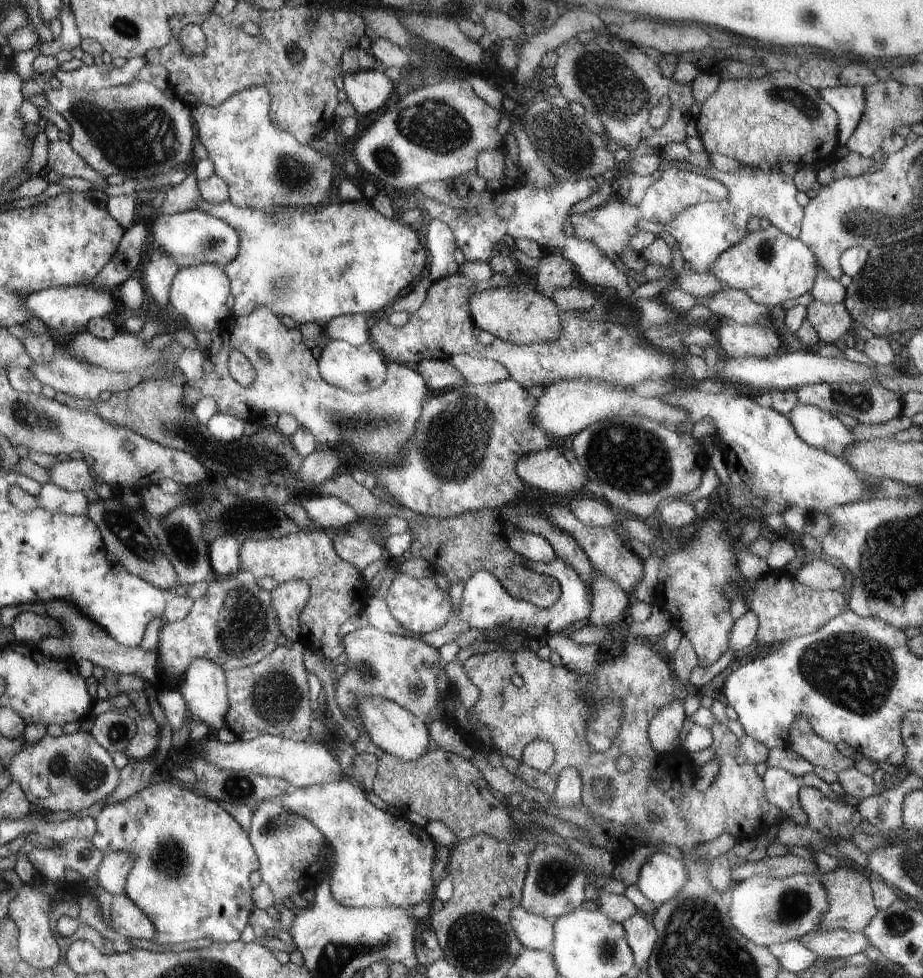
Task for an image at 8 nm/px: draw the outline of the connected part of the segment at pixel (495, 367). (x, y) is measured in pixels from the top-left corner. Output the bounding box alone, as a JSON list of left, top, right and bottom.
[447,354,509,386]

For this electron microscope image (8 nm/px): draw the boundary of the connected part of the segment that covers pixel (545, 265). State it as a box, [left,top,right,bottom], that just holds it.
[535,254,577,296]

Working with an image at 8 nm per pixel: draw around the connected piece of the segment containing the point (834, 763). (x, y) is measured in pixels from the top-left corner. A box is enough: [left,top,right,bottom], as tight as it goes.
[785,716,861,774]

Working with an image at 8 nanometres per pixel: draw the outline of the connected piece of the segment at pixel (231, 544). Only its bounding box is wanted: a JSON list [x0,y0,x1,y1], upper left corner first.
[209,534,241,578]

